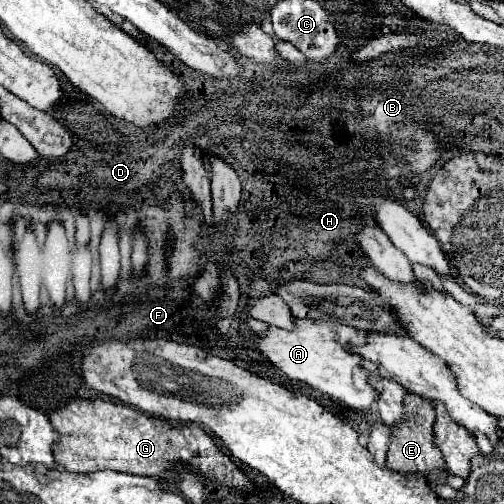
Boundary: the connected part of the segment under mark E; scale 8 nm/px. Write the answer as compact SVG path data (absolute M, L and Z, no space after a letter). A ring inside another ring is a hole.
M406 392L402 422L398 422L390 434L390 444L388 444L388 452L386 452L386 466L392 470L406 472L406 474L410 474L410 472L422 474L426 478L442 476L446 472L446 466L442 464L442 456L436 450L432 424L434 424L434 404L426 398L422 400L422 396L418 396L414 392ZM418 418L426 418L426 420L422 424L418 424Z

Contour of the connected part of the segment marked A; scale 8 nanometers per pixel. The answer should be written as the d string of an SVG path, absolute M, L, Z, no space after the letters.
M296 318L294 330L268 326L268 330L260 332L254 340L254 350L288 378L304 382L333 400L348 404L345 405L347 408L361 410L372 408L376 404L378 394L374 394L374 388L370 388L368 384L370 374L358 366L362 358L346 352L344 344L362 344L362 336L364 334L360 334L356 328L344 326L342 322Z

